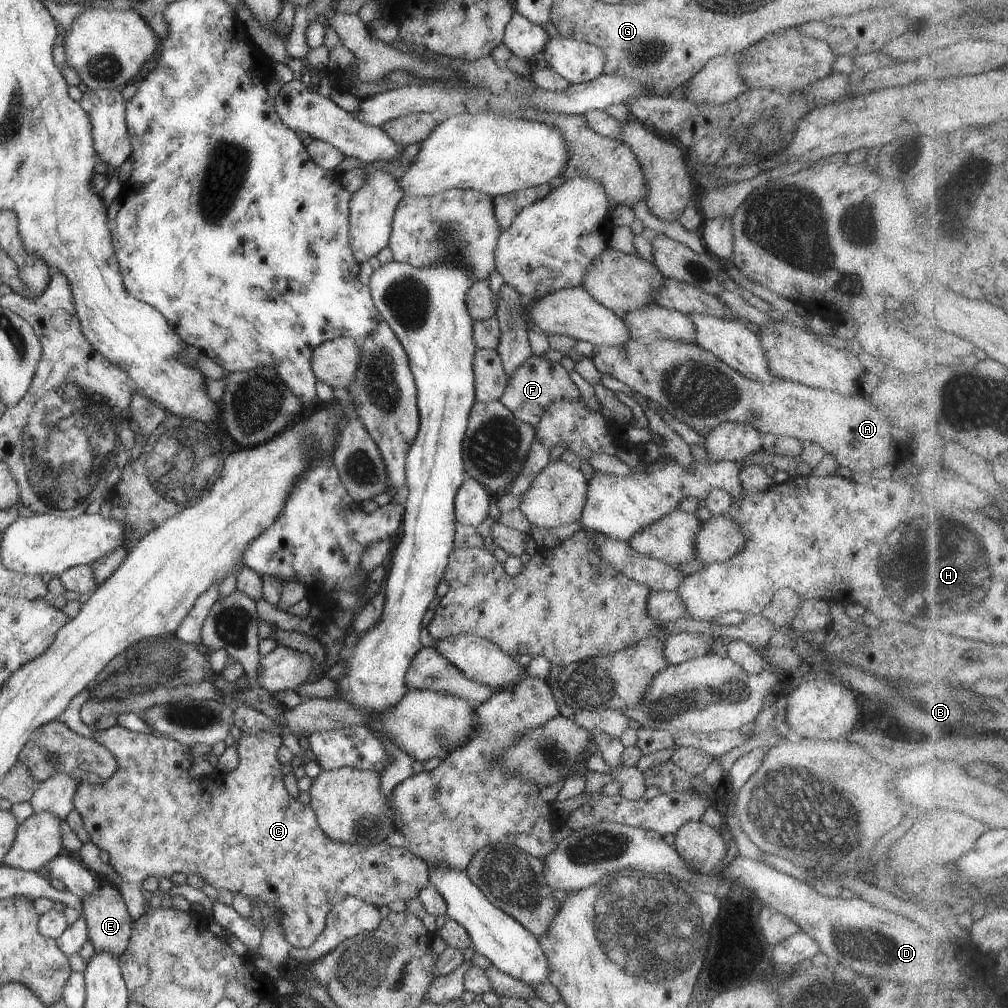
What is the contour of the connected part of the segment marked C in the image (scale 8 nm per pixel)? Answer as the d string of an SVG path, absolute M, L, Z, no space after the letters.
M115 725L109 729L99 730L94 727L92 736L98 744L108 749L113 757L117 760L117 771L112 774L108 780L103 783L80 783L77 786L74 795L75 809L81 814L82 822L86 832L90 835L92 841L100 850L106 850L109 854L109 864L122 877L122 883L118 886L123 894L128 912L131 914L132 924L137 921L144 913L144 897L142 897L142 881L153 874L166 875L171 877L172 874L186 874L187 876L198 875L207 884L216 888L217 891L226 890L226 895L240 892L248 896L250 901L266 902L272 909L281 911L281 928L285 932L285 939L292 947L297 949L313 948L317 943L322 932L325 929L325 920L330 909L340 902L344 897L356 897L361 901L373 904L375 907L386 906L395 900L416 899L419 892L429 882L429 872L426 861L419 856L412 854L403 847L393 847L389 843L382 841L373 845L357 845L356 843L341 843L332 840L321 828L317 821L314 809L307 804L300 803L298 799L292 797L284 787L281 762L278 760L278 748L282 746L282 738L276 731L263 730L259 733L249 735L241 734L237 743L240 764L229 773L216 773L204 775L200 778L190 776L190 767L195 763L192 757L191 748L180 744L175 740L166 738L162 735L152 733L139 733L130 731L125 727Z

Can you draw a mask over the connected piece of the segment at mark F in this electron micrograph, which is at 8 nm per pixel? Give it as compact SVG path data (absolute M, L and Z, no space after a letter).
M533 354L508 378L507 385L499 401L506 408L509 408L518 420L536 428L547 407L556 398L578 399L580 398L580 390L570 379L570 373L559 362L550 362Z

